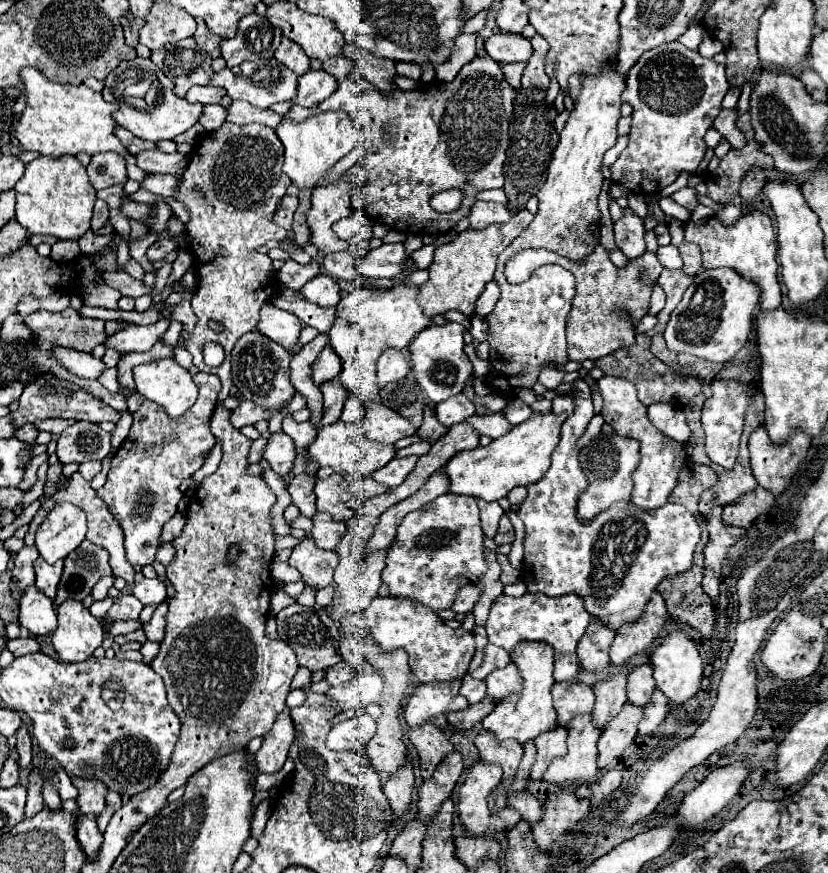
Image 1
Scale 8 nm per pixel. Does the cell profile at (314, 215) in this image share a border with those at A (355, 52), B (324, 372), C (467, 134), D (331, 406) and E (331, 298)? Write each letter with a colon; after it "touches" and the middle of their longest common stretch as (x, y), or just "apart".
A: apart
B: apart
C: touches (352, 189)
D: apart
E: apart

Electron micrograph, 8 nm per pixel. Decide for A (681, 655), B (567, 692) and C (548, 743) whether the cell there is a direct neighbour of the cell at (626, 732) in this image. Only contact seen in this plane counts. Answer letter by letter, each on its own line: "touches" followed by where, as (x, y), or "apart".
A: apart
B: apart
C: apart

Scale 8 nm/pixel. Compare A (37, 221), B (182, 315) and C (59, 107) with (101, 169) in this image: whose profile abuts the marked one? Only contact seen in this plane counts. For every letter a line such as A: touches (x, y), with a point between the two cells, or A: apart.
A: touches (89, 179)
B: apart
C: touches (119, 154)

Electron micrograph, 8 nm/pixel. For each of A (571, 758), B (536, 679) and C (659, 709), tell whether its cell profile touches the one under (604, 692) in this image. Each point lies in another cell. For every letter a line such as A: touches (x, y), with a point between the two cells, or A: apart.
A: touches (595, 722)
B: apart
C: apart

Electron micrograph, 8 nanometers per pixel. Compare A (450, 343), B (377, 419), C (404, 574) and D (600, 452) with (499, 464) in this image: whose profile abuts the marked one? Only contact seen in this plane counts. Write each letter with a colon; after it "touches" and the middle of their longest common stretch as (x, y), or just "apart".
A: apart
B: apart
C: touches (464, 495)
D: apart

